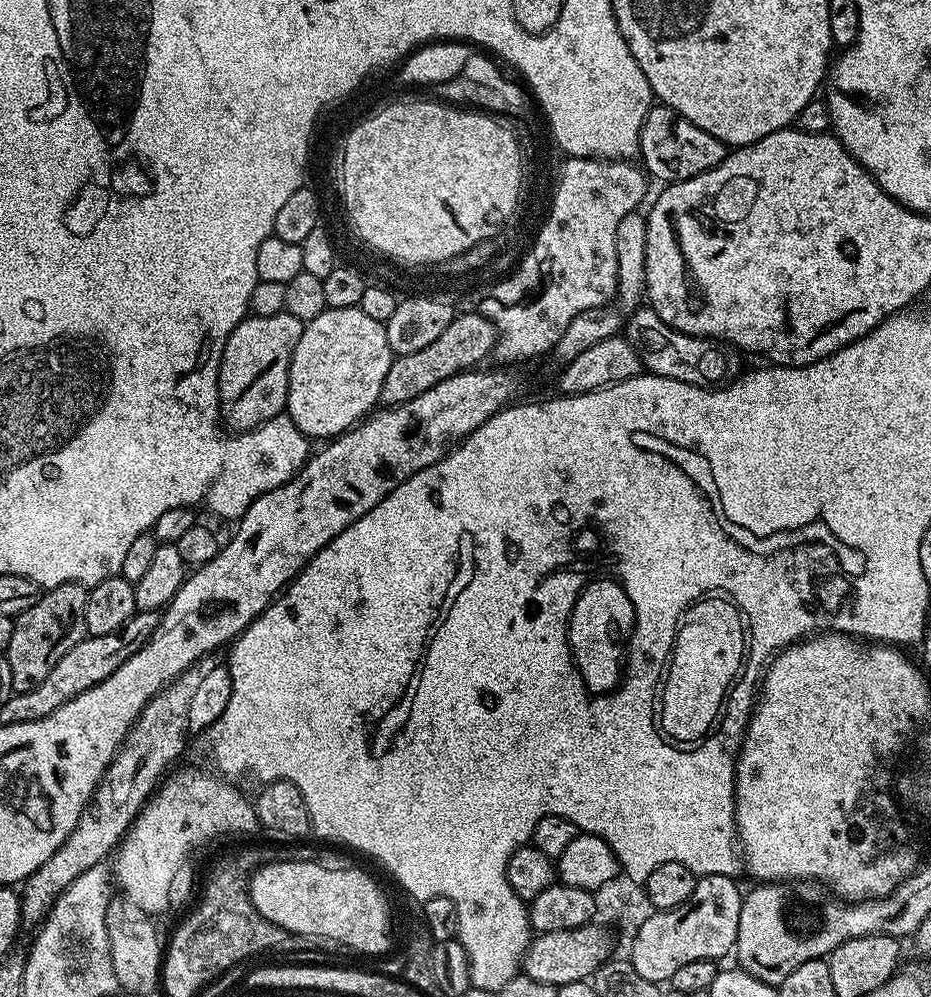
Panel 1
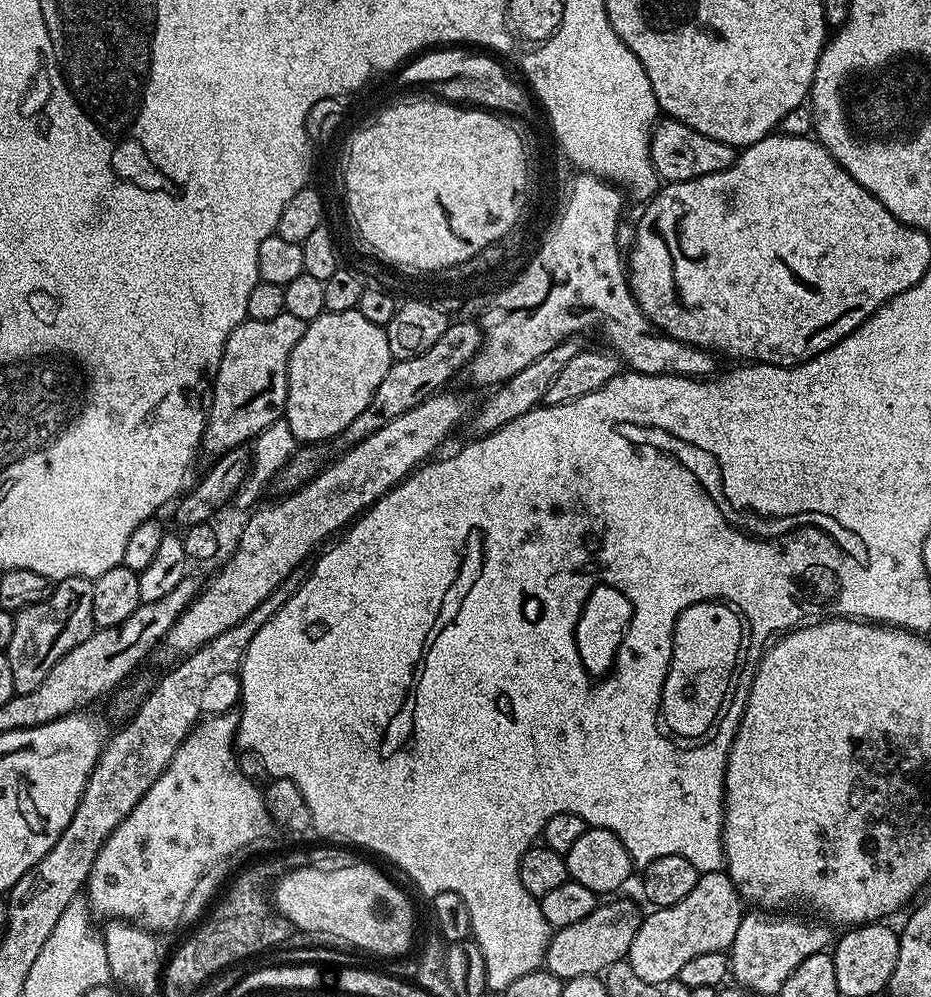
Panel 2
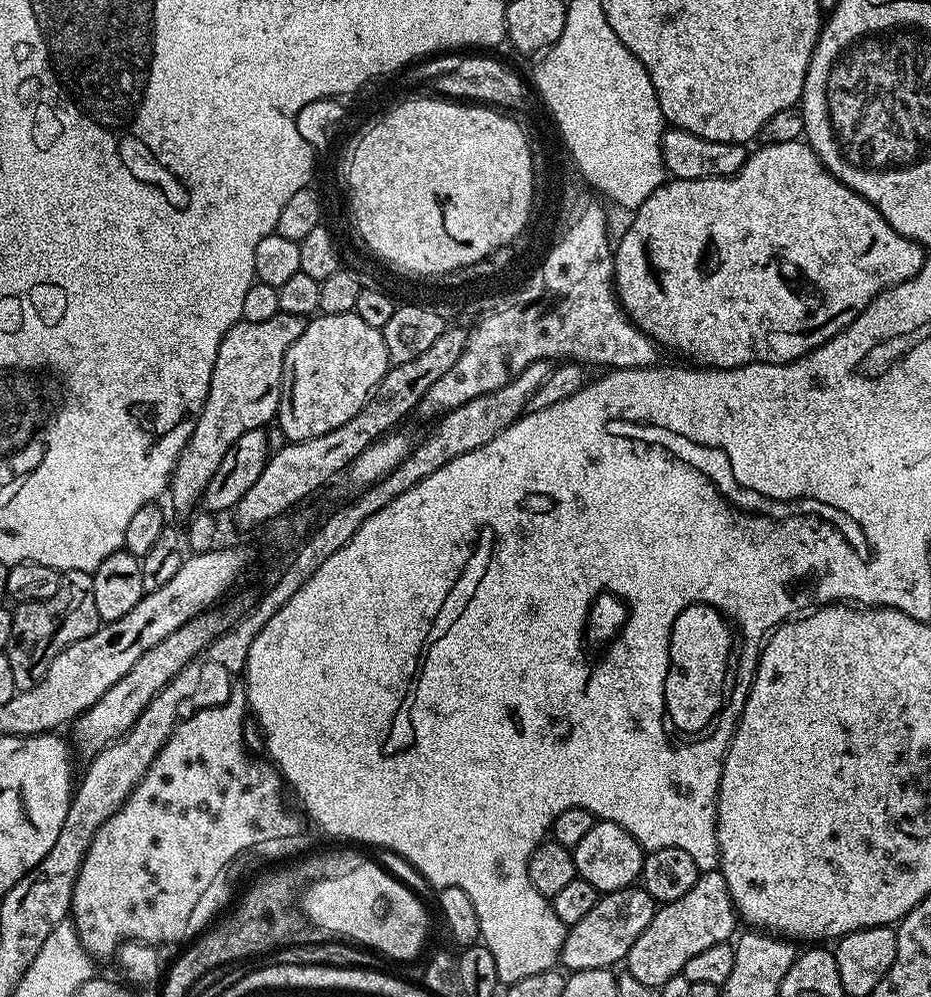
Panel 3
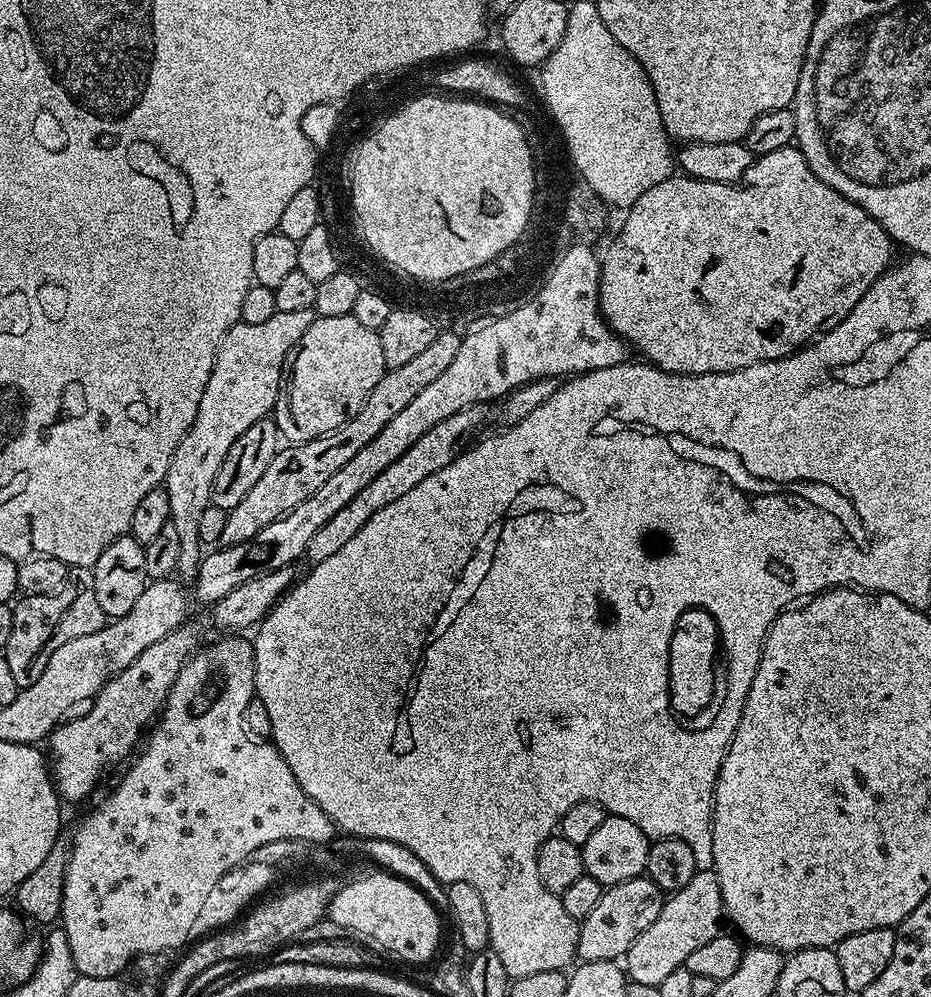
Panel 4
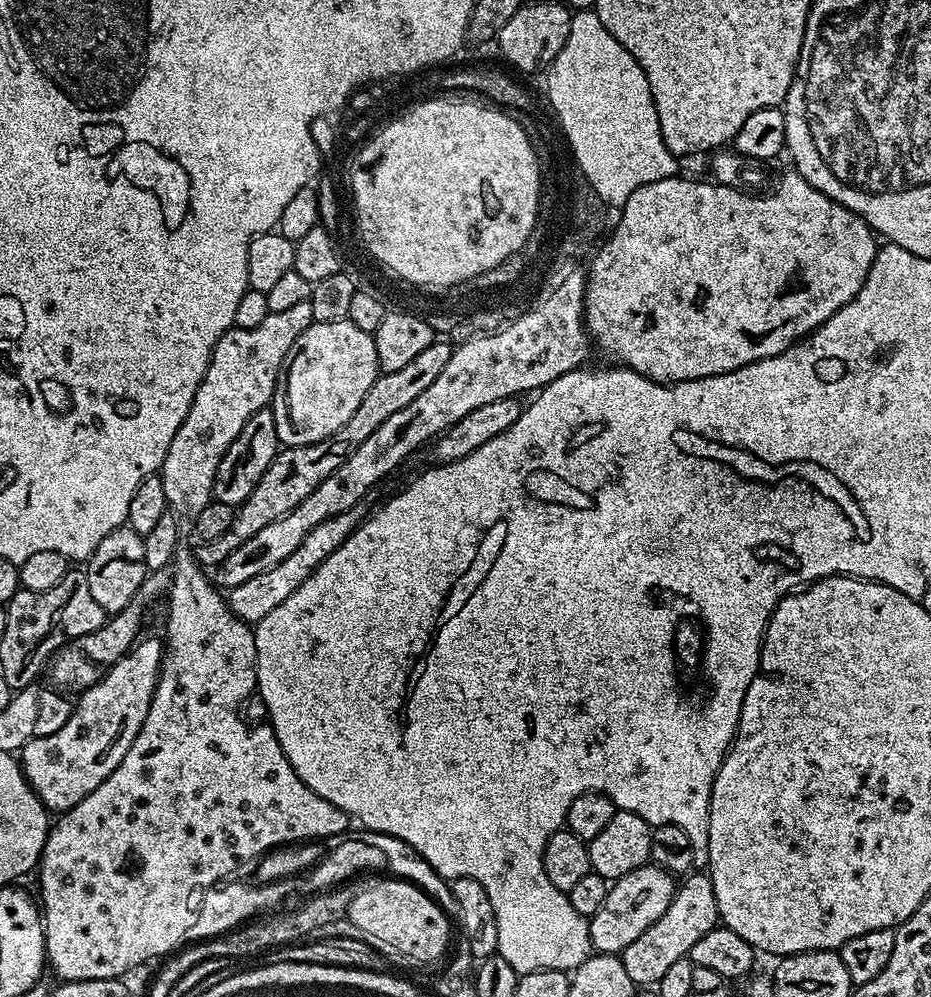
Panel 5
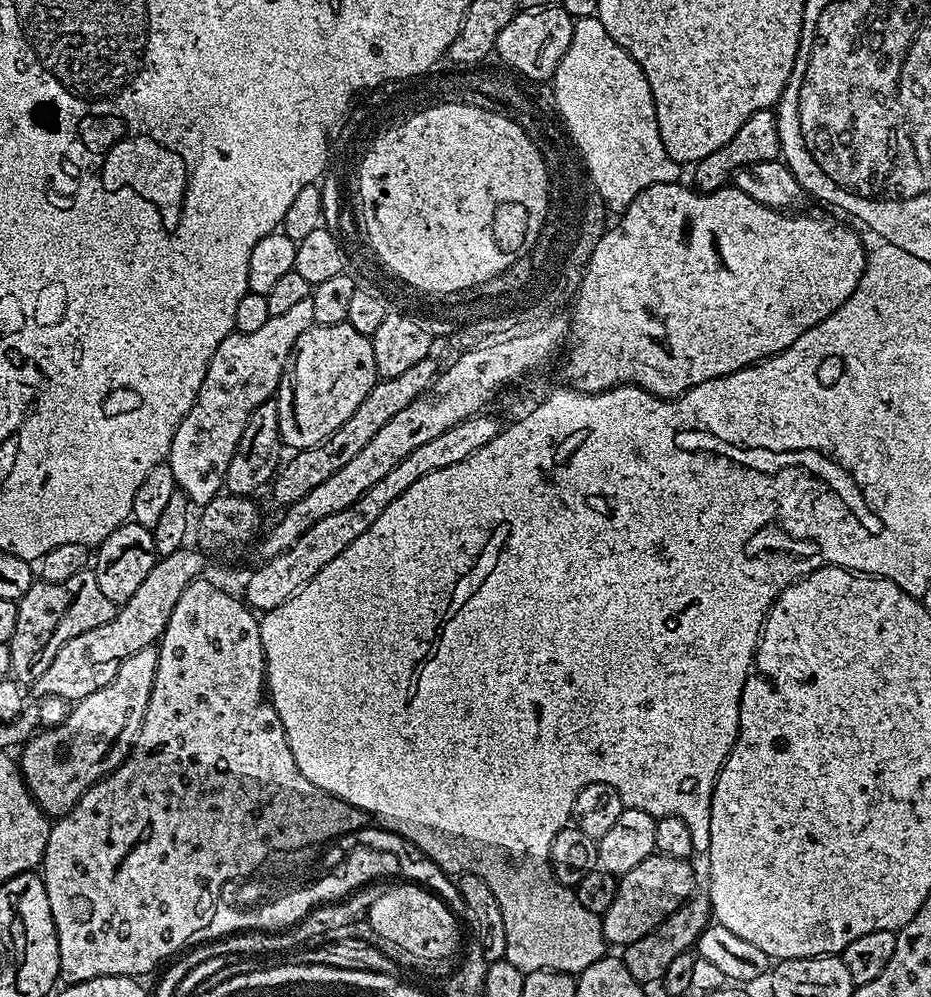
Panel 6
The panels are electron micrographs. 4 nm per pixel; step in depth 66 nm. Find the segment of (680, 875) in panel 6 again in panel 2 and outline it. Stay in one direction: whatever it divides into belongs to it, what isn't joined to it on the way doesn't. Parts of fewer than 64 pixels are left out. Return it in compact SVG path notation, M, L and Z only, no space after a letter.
M620 898L609 899L612 900L609 904L601 903L589 916L582 918L582 922L574 922L574 926L558 928L551 933L543 963L550 974L562 981L594 976L627 957L630 942L634 942L634 934L638 934L642 911L632 900L616 899Z

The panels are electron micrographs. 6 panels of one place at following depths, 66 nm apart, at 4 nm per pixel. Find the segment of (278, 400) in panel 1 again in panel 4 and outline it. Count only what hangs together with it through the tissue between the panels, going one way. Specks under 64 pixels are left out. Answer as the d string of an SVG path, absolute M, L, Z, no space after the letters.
M310 308L291 312L277 311L274 318L269 318L259 326L238 323L222 338L216 351L216 361L210 374L210 382L206 382L206 390L202 390L202 402L198 402L198 414L190 430L186 430L182 442L176 444L162 485L169 496L170 523L174 526L174 531L178 533L180 543L176 572L181 581L191 581L196 575L196 569L200 566L202 545L198 534L198 521L202 519L202 510L206 510L212 504L212 484L218 478L218 469L226 459L226 454L230 454L230 446L234 446L234 442L242 438L242 433L250 430L254 422L265 419L275 409L282 366L288 359L288 352L296 345L298 338L302 338L302 334L310 330L316 317L316 312Z

